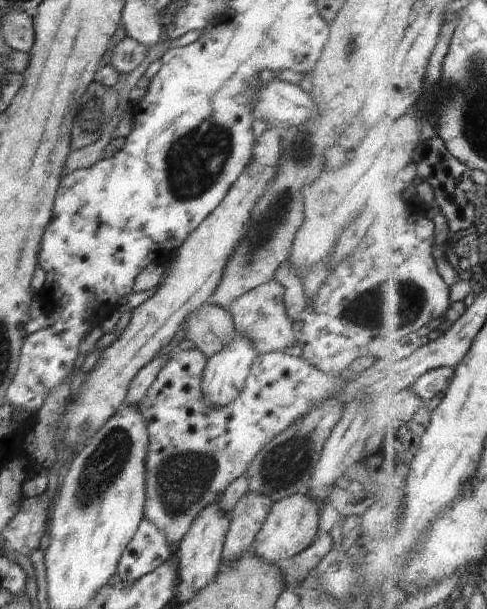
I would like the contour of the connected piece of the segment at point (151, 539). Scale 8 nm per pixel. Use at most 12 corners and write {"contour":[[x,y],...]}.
{"contour":[[144,517],[117,564],[132,582],[172,556],[165,534]]}

